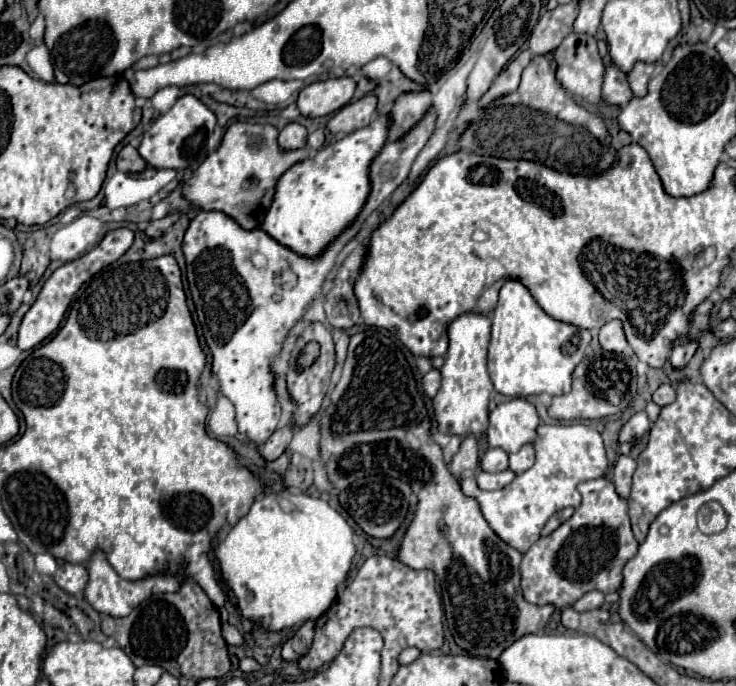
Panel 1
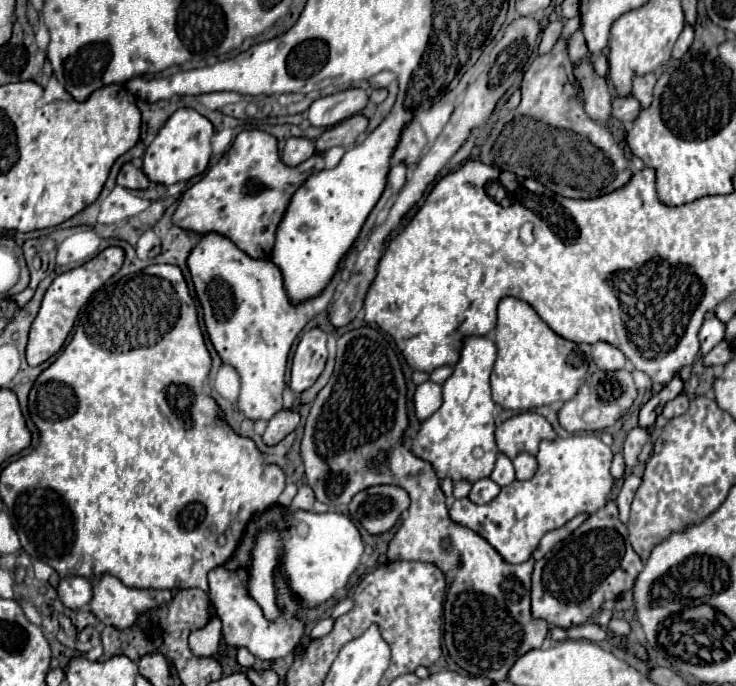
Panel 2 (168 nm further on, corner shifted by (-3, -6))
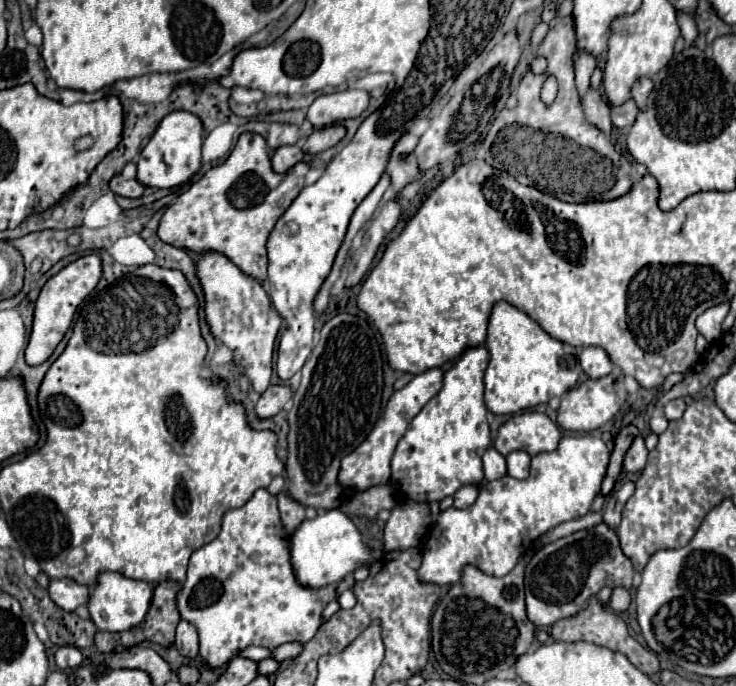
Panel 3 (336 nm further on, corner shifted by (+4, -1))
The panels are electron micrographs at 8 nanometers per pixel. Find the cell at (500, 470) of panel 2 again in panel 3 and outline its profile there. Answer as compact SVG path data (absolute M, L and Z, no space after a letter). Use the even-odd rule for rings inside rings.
M489 447L483 455L483 471L485 471L485 479L493 481L493 479L501 479L507 473L507 465L505 465L505 457L495 451L493 447Z

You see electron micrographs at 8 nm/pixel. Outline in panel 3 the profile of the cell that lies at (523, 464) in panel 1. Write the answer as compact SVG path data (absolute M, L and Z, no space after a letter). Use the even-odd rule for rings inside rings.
M513 451L507 455L507 475L515 479L527 479L531 467L531 457L525 451Z

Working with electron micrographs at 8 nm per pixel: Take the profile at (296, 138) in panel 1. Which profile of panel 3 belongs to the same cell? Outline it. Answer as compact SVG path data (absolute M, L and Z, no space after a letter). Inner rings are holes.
M283 145L281 149L275 149L271 163L273 163L273 169L275 169L277 173L285 173L285 171L289 171L295 163L303 161L303 157L305 157L305 153L303 153L301 147L297 147L297 145Z

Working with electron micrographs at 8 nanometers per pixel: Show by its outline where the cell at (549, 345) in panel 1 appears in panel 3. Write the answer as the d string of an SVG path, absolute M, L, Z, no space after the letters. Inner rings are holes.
M499 301L493 307L485 347L489 349L489 363L484 374L484 401L487 409L497 415L547 403L551 397L569 391L581 375L581 349L553 339L527 313L507 301Z

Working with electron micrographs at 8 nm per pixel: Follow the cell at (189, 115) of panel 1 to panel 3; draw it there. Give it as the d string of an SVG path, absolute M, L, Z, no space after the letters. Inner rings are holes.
M173 111L155 129L153 137L141 151L141 159L137 163L137 181L149 187L175 187L193 177L201 167L201 141L203 141L203 125L201 119L189 111Z

